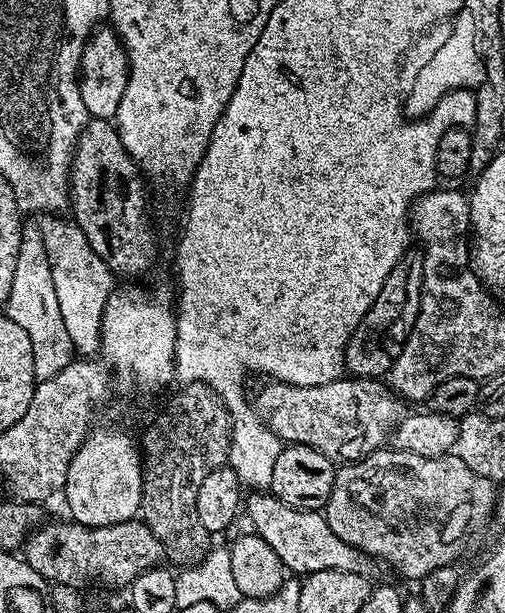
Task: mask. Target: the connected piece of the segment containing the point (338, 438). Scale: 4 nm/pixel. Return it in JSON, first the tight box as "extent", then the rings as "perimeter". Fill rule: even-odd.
{"extent":[254,376,408,464],"perimeter":[[[341,376],[330,383],[312,387],[296,387],[282,381],[269,381],[266,384],[267,385],[259,392],[257,398],[254,398],[255,413],[261,417],[263,424],[266,425],[267,428],[272,429],[283,443],[306,445],[310,449],[319,450],[319,452],[324,454],[326,458],[333,461],[335,464],[354,463],[357,460],[362,460],[363,457],[370,455],[374,451],[379,451],[385,445],[383,443],[385,441],[387,443],[393,437],[396,426],[398,426],[408,414],[408,406],[405,399],[398,396],[385,381],[375,377]]]}

